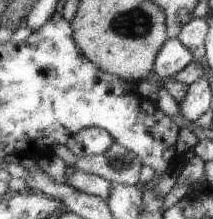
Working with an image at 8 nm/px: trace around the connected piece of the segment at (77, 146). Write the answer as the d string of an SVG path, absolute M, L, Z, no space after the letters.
M90 127L72 135L66 143L67 149L78 157L99 155L107 151L115 142L108 131L101 128Z

